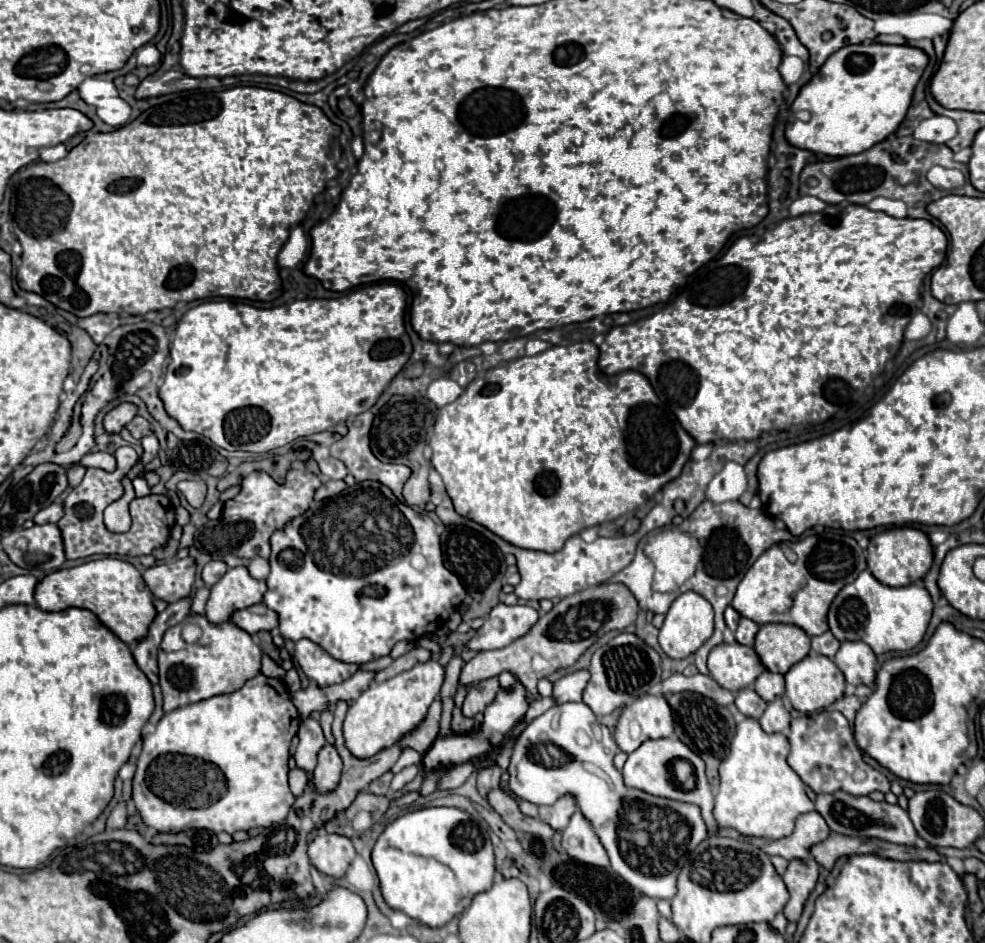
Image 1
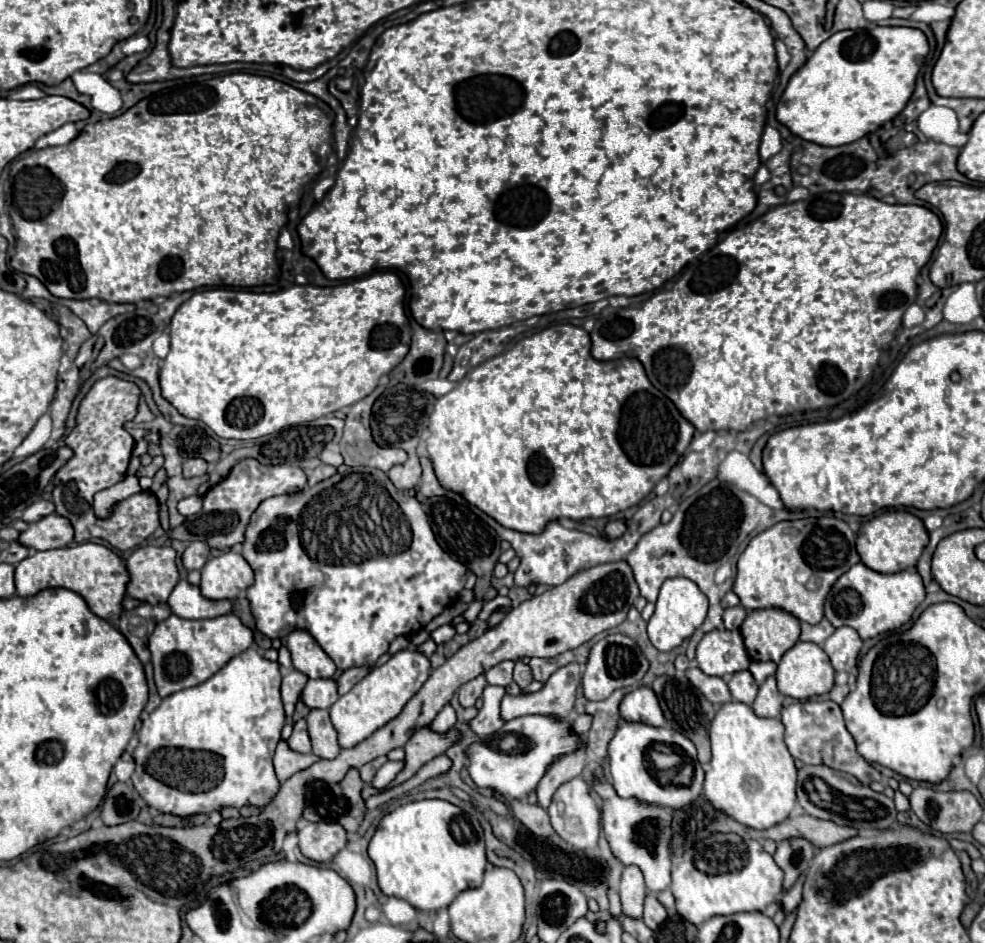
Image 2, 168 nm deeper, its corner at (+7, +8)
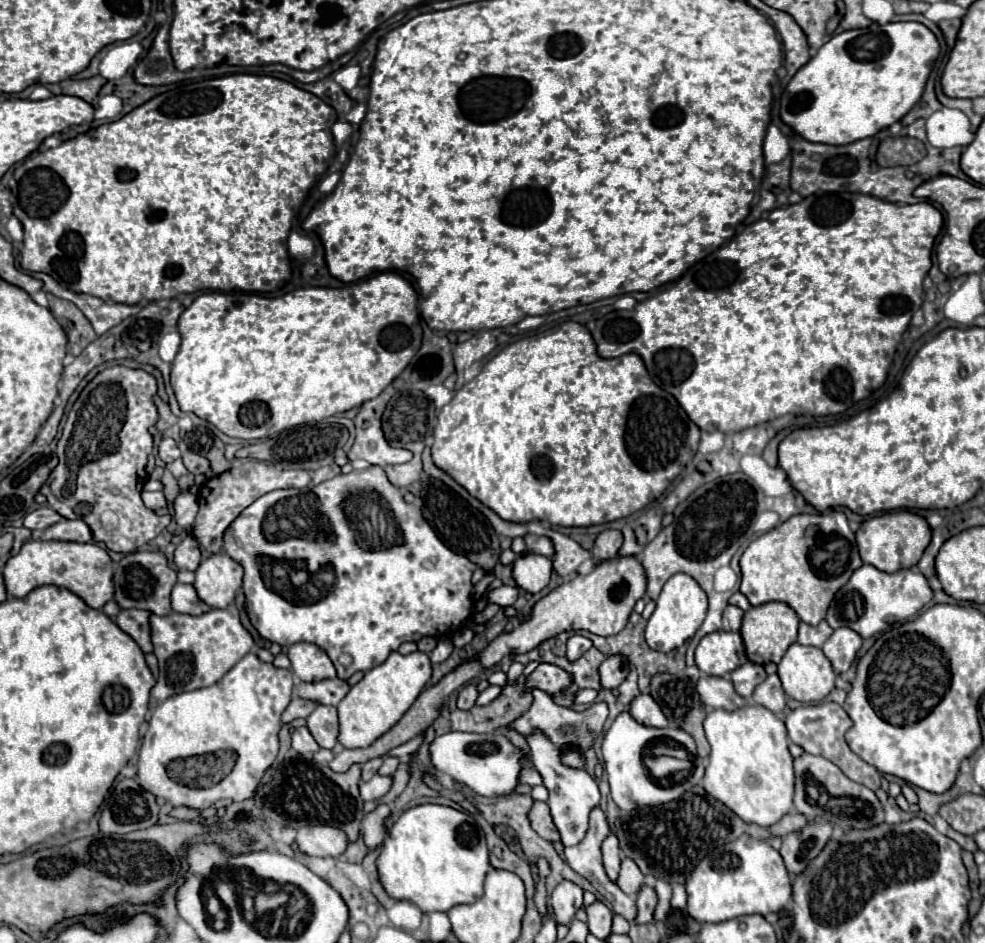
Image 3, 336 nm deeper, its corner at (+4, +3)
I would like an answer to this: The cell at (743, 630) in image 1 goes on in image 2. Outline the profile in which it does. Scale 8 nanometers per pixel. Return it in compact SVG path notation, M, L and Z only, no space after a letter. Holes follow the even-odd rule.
M733 606L733 608L725 608L725 614L723 614L723 622L725 622L725 628L727 630L737 630L743 620L747 616L747 610L743 606Z

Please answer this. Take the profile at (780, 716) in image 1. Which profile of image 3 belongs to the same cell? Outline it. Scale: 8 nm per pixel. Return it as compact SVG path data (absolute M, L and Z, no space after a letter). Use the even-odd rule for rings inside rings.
M768 675L764 679L764 683L760 683L752 695L752 701L756 705L762 705L766 709L770 709L772 713L782 713L786 707L786 693L780 685L778 675Z

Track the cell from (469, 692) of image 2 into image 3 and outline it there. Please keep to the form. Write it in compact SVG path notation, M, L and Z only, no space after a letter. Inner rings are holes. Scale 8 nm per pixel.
M468 683L468 685L464 685L464 687L460 689L458 707L464 709L464 711L468 711L468 709L472 709L472 707L476 705L476 699L478 699L478 689L476 689L476 685Z

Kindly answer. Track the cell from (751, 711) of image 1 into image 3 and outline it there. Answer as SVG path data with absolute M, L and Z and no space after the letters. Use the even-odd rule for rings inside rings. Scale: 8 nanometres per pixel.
M744 663L742 667L738 667L736 671L730 673L730 681L736 689L738 695L742 695L744 699L752 699L752 693L754 689L766 679L766 671L762 665L756 665L756 663Z

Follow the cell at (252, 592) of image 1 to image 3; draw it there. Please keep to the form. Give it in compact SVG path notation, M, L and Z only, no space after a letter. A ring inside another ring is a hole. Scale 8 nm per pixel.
M226 553L210 555L196 569L196 593L198 597L216 609L224 609L234 603L236 591L242 587L244 569Z

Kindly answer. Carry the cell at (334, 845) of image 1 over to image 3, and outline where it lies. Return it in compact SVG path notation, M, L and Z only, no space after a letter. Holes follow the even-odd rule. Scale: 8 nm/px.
M308 825L298 829L296 843L308 857L340 857L346 851L348 837L338 827Z

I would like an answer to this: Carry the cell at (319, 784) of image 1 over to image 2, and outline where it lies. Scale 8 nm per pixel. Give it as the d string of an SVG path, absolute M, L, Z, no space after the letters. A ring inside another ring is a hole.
M311 710L305 720L313 744L313 754L329 760L337 756L341 746L337 742L337 730L329 720L329 710Z

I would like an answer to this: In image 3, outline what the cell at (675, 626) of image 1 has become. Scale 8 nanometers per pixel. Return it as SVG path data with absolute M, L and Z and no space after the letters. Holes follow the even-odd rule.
M686 573L672 575L664 583L662 593L656 601L656 609L654 609L652 617L648 619L646 643L654 651L662 651L662 653L670 653L670 651L678 649L700 629L700 625L704 623L706 611L708 611L708 599L706 599L706 593L702 591L702 587Z

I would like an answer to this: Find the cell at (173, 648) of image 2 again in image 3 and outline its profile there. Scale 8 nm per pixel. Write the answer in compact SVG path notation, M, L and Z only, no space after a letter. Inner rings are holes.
M228 605L226 609L212 609L198 617L180 615L174 611L166 617L152 615L150 627L152 627L154 655L158 657L160 665L160 675L152 689L152 697L156 701L166 701L176 693L214 685L254 645L252 635L240 623L236 605Z

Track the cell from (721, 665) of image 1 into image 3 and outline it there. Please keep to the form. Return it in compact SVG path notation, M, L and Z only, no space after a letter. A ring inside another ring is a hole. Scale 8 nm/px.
M716 631L702 637L696 647L696 667L708 675L724 677L746 661L746 649L740 633Z

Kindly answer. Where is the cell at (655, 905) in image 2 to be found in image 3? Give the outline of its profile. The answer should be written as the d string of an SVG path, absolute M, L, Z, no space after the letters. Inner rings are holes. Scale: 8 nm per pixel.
M652 887L640 889L636 905L638 905L636 923L654 923L654 911L656 911L656 905L658 905L658 897L656 897L656 891Z

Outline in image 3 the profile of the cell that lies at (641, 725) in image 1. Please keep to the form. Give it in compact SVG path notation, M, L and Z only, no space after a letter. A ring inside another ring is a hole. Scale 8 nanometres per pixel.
M638 695L638 697L634 697L632 703L630 703L630 715L638 723L642 723L642 725L668 727L668 719L664 717L662 709L658 707L658 703L650 695Z

